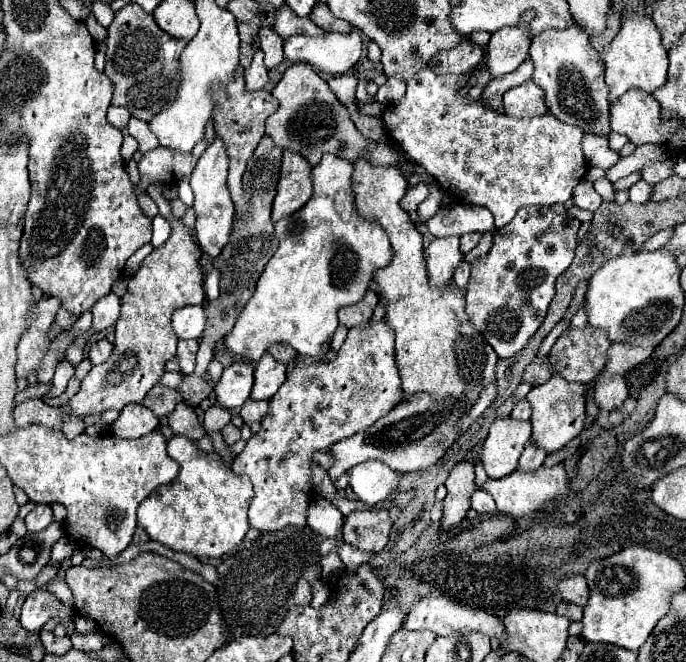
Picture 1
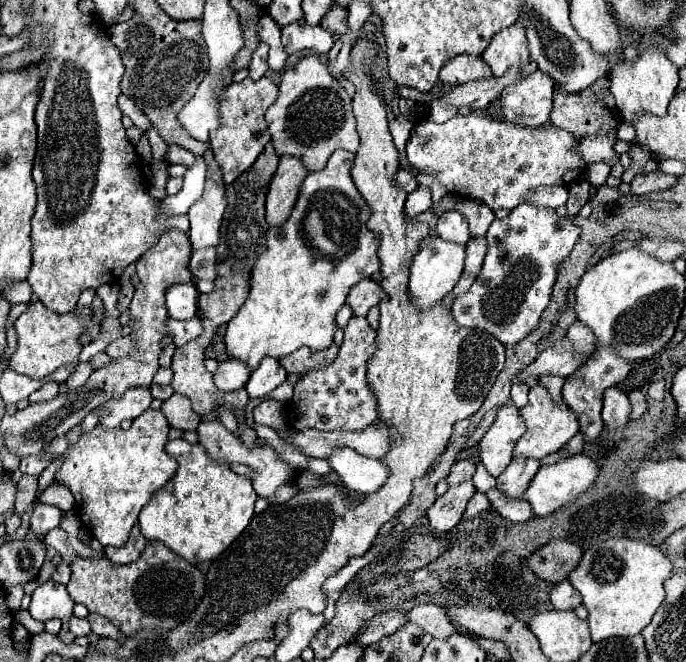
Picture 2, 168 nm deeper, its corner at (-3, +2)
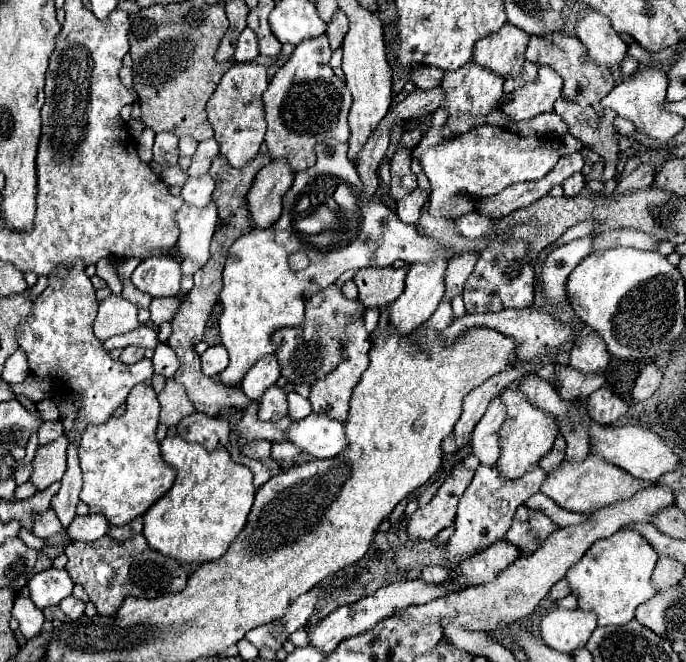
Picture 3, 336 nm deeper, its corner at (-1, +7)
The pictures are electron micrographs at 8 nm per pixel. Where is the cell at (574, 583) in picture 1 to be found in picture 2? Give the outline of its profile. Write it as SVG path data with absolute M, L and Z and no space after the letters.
M554 540L530 556L530 566L538 578L558 584L570 578L570 574L580 566L582 550L576 544Z

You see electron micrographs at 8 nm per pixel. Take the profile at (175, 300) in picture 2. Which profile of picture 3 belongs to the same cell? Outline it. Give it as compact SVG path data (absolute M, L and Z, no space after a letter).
M148 257L132 273L132 283L152 297L176 297L180 279L180 261L174 257Z

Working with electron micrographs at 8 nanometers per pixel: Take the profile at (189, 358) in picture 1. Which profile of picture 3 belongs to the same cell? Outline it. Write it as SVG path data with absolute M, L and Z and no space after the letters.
M162 297L162 299L152 299L152 321L156 325L170 321L176 315L176 309L180 307L180 301L176 297Z

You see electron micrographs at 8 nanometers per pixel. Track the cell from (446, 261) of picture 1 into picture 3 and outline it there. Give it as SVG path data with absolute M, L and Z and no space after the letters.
M438 257L432 263L414 263L414 265L410 265L410 271L406 275L404 293L394 303L390 303L388 309L386 309L390 323L398 329L398 333L412 333L412 331L416 331L438 309L438 305L440 305L440 301L444 297L446 263L448 263L446 259Z

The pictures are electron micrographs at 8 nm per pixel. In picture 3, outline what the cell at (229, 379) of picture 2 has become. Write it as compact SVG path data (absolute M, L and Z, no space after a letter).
M222 343L212 345L202 353L202 371L208 377L216 377L226 367L228 367L228 351L226 351L226 347Z

